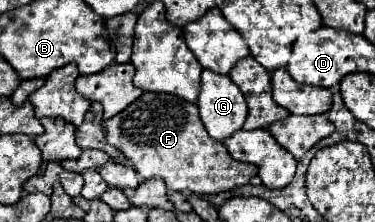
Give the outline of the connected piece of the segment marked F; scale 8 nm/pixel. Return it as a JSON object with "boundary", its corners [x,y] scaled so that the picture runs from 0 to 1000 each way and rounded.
{"boundary":[[[379,419],[320,518],[277,545],[283,635],[347,716],[379,806],[432,797],[443,842],[480,869],[592,869],[656,833],[688,752],[613,707],[597,644],[565,626],[544,581],[528,482],[448,419]]]}

